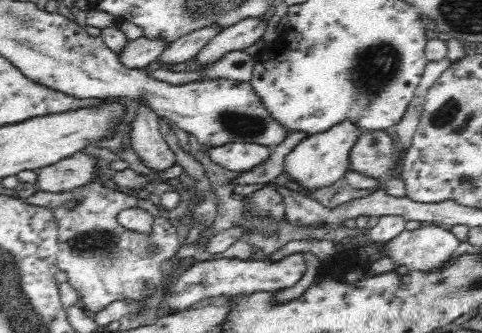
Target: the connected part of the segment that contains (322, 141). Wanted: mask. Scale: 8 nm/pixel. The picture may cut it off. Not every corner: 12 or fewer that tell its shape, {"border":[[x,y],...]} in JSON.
{"border":[[345,116],[307,135],[284,158],[304,191],[351,171],[362,134]]}

